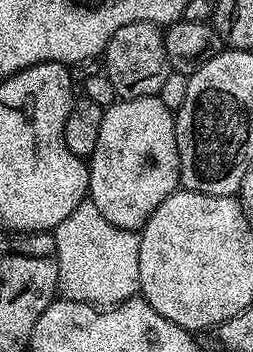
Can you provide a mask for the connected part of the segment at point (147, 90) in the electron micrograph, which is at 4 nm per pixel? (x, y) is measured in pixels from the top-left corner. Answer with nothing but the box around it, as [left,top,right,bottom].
[102,23,170,99]

